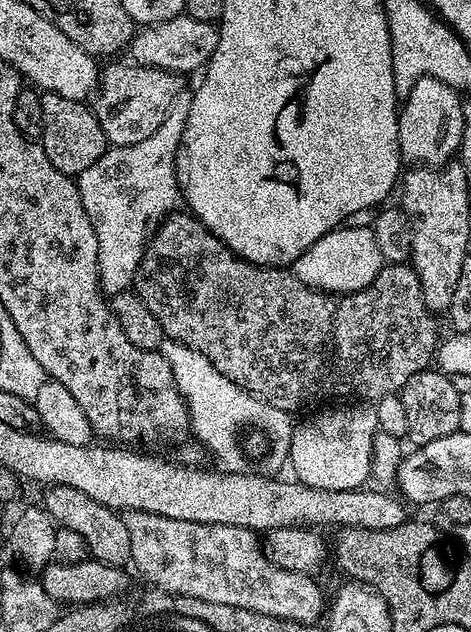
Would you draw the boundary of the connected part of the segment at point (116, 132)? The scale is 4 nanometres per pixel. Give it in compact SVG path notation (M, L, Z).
M148 65L103 66L95 94L94 112L109 146L133 145L150 139L168 117L175 96L182 90L181 74L168 73L165 69L151 69Z

